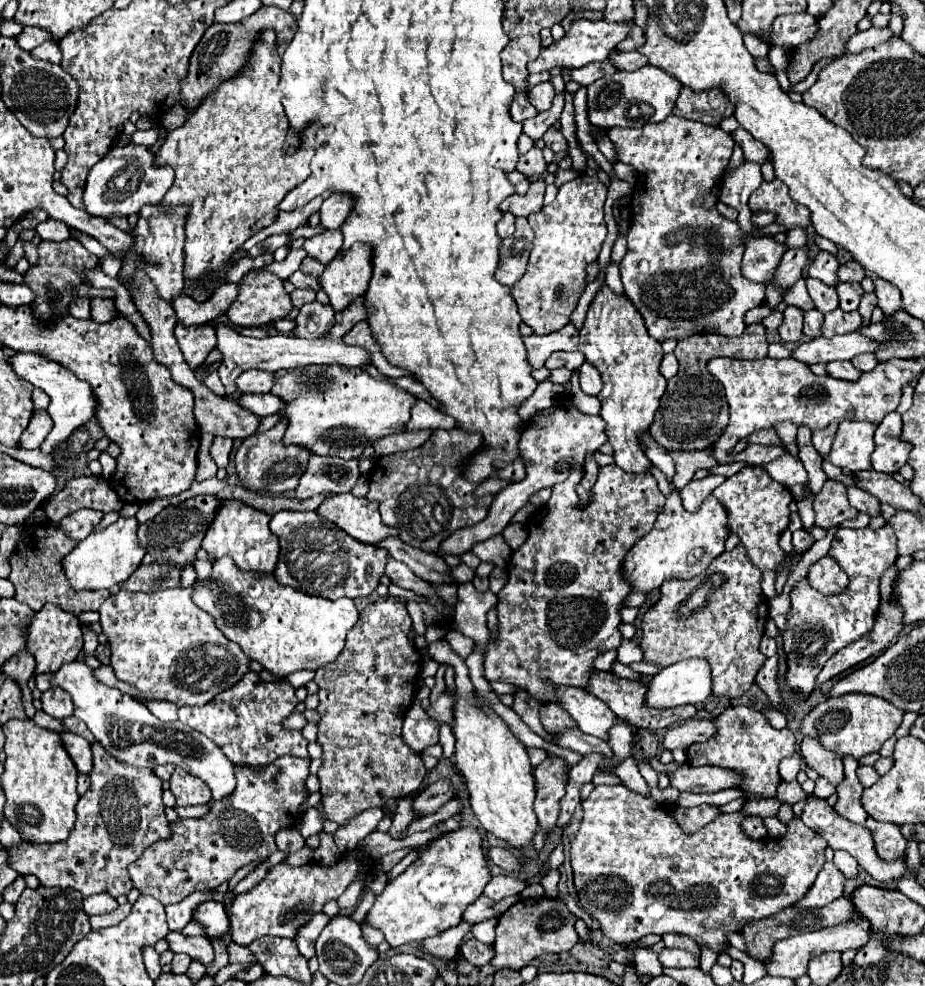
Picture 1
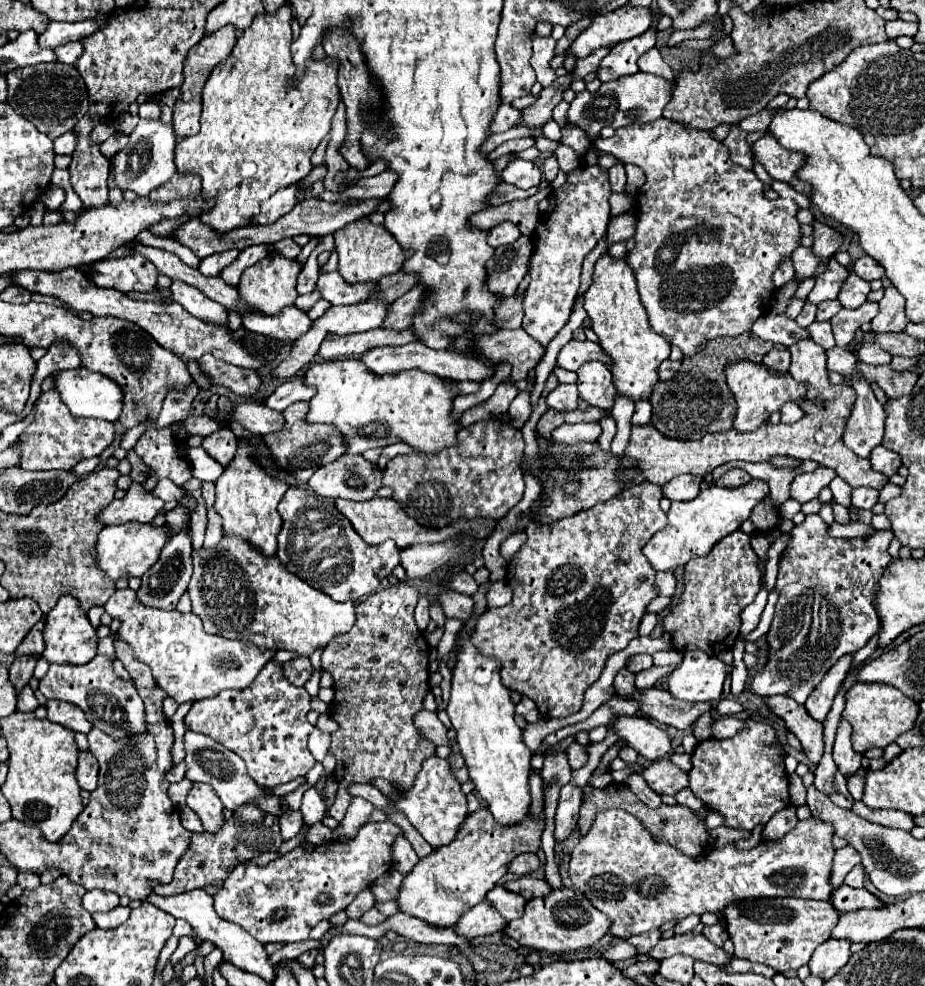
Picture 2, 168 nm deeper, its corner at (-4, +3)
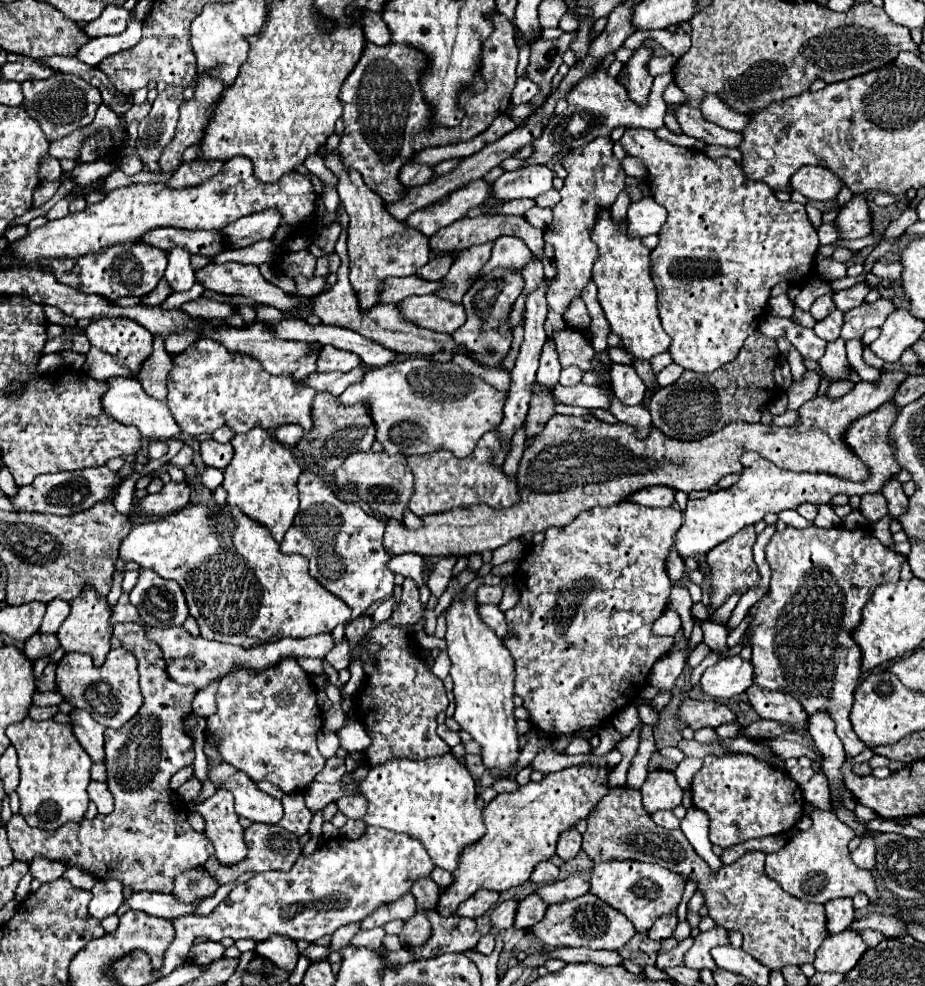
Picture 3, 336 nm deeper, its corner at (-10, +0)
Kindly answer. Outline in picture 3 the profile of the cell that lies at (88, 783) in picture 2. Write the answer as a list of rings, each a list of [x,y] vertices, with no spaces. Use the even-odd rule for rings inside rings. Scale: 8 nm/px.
[[[92,780],[90,786],[88,786],[88,794],[90,794],[90,800],[98,806],[100,814],[110,814],[112,812],[114,802],[112,802],[112,794],[110,794],[106,782]]]

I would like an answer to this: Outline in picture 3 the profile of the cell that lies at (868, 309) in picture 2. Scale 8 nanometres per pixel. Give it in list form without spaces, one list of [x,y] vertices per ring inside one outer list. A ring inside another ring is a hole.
[[[876,300],[874,304],[860,304],[858,308],[846,312],[844,316],[844,326],[842,326],[842,338],[854,340],[854,338],[862,338],[864,332],[868,328],[878,328],[884,324],[884,320],[888,318],[888,314],[894,310],[894,304],[890,300]]]

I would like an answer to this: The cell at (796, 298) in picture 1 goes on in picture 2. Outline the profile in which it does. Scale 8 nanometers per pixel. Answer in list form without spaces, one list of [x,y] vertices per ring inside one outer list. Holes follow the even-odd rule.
[[[806,301],[806,305],[804,305],[802,313],[796,317],[796,323],[798,323],[800,327],[808,327],[810,323],[814,323],[814,317],[816,317],[816,307],[814,307],[814,305],[810,305],[810,303]]]

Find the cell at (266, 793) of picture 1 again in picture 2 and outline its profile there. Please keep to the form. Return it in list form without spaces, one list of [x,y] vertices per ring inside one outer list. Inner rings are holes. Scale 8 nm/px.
[[[242,805],[242,809],[234,811],[234,817],[226,821],[226,825],[218,831],[218,835],[210,833],[192,833],[192,845],[184,853],[182,861],[178,863],[178,869],[174,873],[174,881],[170,885],[158,885],[154,889],[156,893],[166,895],[178,895],[186,893],[192,889],[204,889],[206,893],[214,895],[218,889],[222,889],[228,873],[250,859],[256,859],[260,853],[268,851],[278,851],[282,845],[282,835],[280,835],[280,825],[278,817],[266,817],[260,809],[254,809],[252,805]]]

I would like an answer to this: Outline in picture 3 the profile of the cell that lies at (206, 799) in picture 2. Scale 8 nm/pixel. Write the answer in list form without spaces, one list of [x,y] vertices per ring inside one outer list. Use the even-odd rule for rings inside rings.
[[[216,790],[214,796],[196,804],[188,804],[188,810],[198,812],[206,820],[204,834],[214,844],[214,856],[220,860],[220,864],[236,864],[244,860],[244,828],[238,824],[234,798],[228,790]]]

